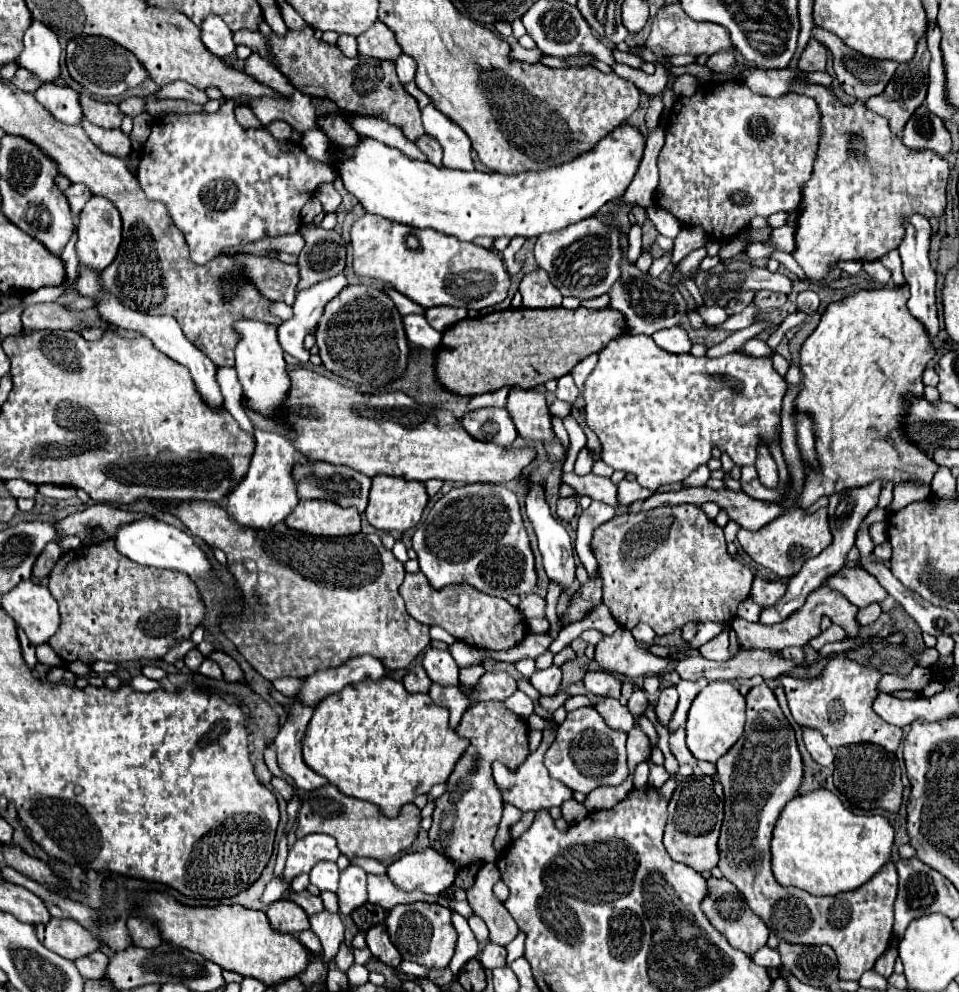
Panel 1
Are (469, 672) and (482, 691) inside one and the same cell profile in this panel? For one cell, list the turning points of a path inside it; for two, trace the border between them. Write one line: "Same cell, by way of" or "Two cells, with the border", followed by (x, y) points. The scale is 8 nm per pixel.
Two cells, with the border (459, 681), (462, 681), (466, 686), (473, 687), (476, 686), (476, 684), (478, 683), (481, 674)

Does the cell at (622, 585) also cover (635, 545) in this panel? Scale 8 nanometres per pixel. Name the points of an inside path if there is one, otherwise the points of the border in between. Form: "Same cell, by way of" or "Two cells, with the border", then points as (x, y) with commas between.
Same cell, by way of (627, 565)

